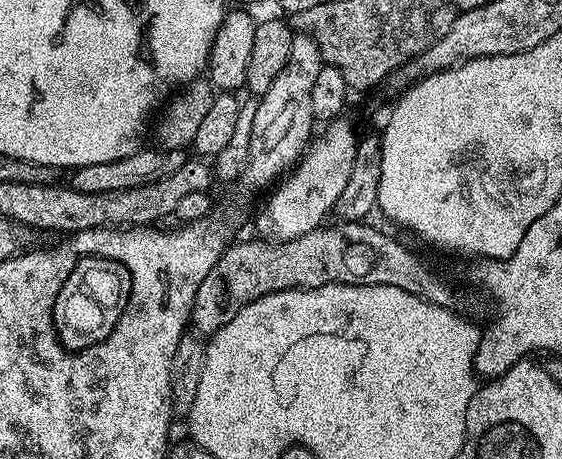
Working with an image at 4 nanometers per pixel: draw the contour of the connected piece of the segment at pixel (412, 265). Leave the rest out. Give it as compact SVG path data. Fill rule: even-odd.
M342 222L339 228L323 226L314 228L308 234L300 234L300 238L292 238L288 242L267 242L261 238L253 238L247 244L231 243L222 257L208 270L204 282L200 282L200 290L196 290L194 305L190 311L190 324L199 337L209 338L219 332L244 306L256 302L273 292L283 292L293 288L319 288L329 284L375 284L385 288L408 290L416 298L441 308L457 309L458 292L454 284L446 276L441 276L430 264L425 264L410 248L405 248L398 240L393 240L386 232L366 224L370 222Z

